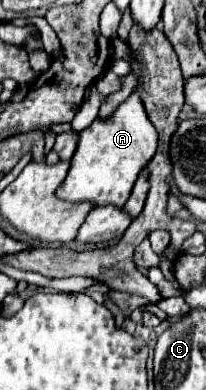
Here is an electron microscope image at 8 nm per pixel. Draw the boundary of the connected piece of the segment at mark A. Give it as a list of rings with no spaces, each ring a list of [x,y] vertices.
[[[133,93],[125,103],[119,105],[111,119],[95,119],[87,129],[79,131],[77,137],[79,139],[75,155],[71,157],[71,167],[55,195],[75,203],[87,201],[93,207],[123,207],[131,195],[139,171],[157,149],[157,131],[149,123],[139,95]]]

